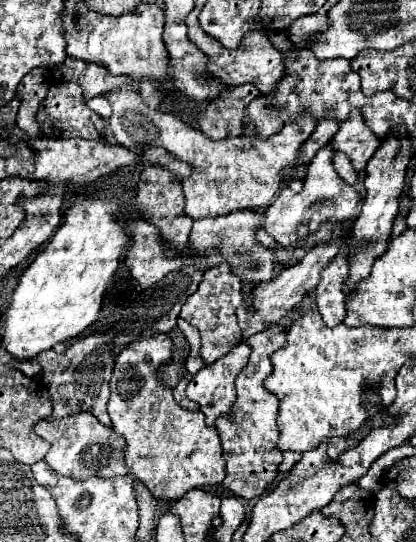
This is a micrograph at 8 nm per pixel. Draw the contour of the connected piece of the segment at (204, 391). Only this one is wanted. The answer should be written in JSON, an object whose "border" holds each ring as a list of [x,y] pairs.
{"border":[[[240,342],[240,346],[234,346],[224,358],[220,358],[220,362],[214,362],[192,376],[186,396],[200,404],[200,410],[206,414],[206,424],[214,426],[218,416],[230,412],[230,406],[236,400],[234,378],[248,362],[248,356],[250,346]]]}

